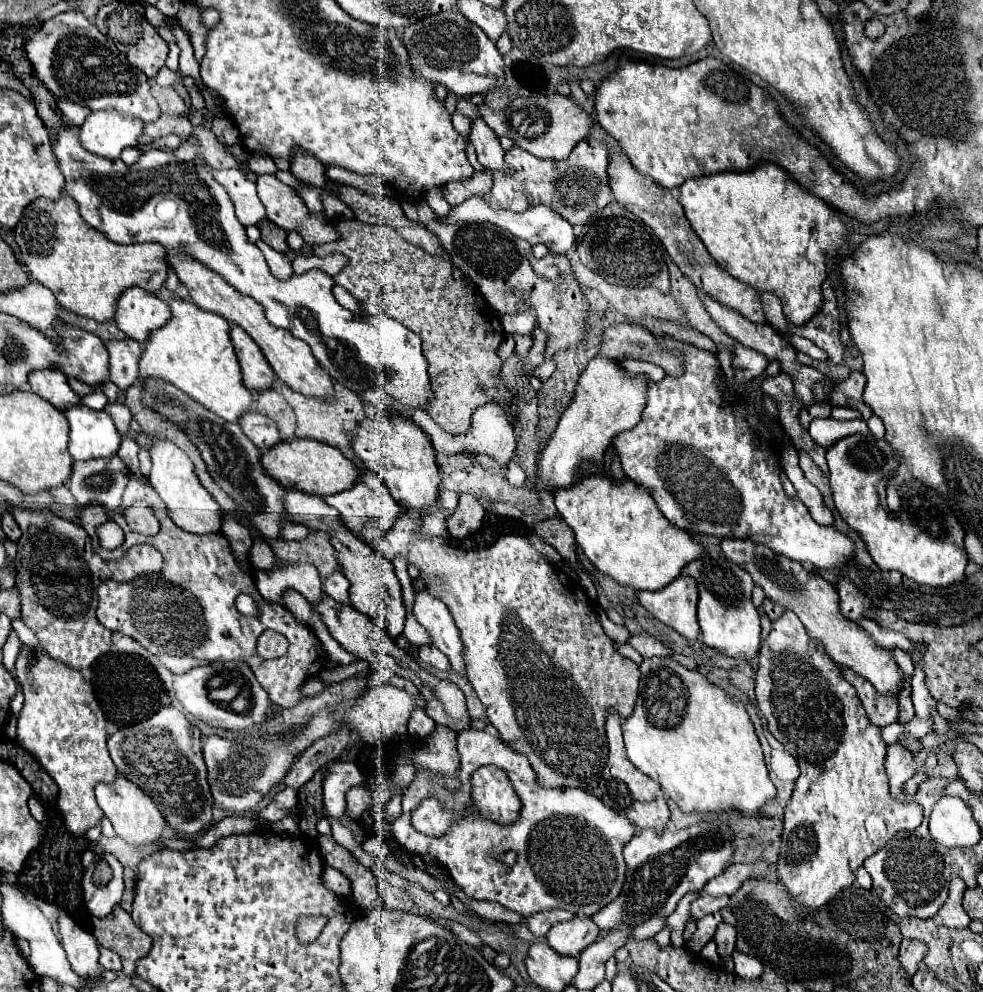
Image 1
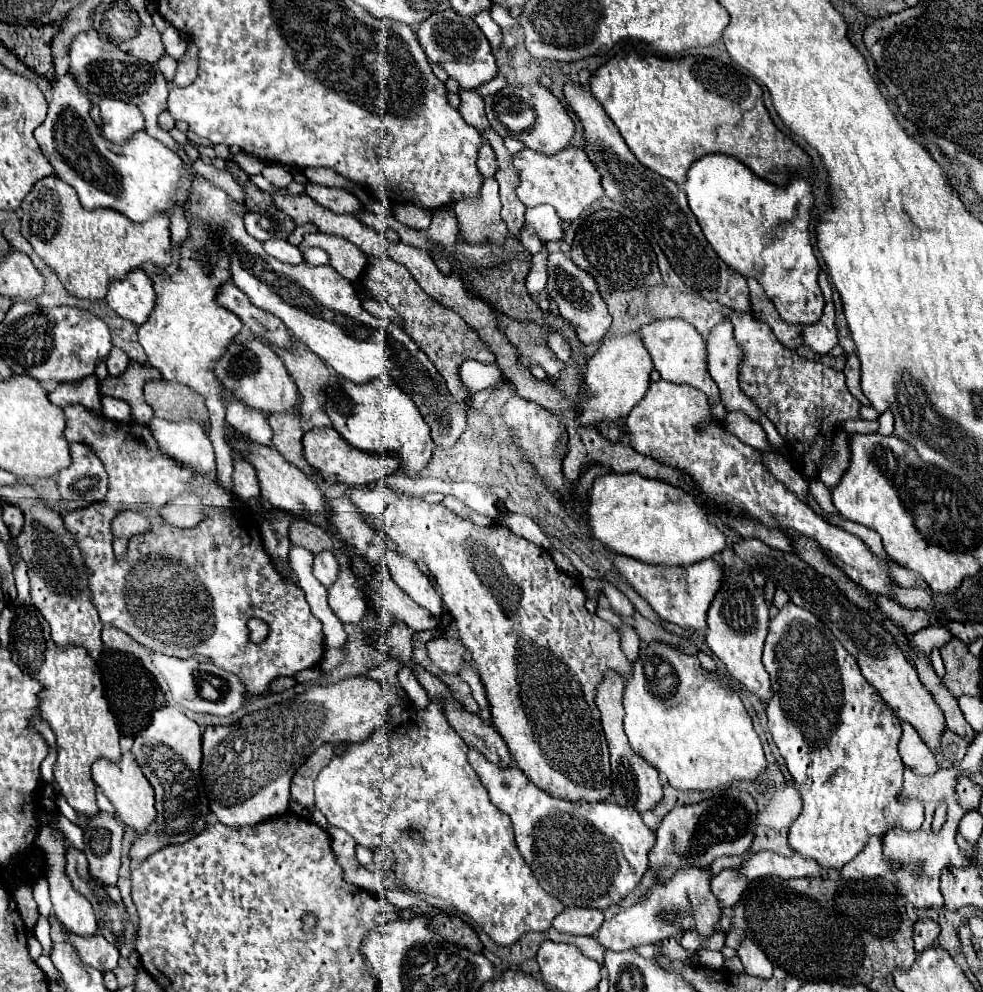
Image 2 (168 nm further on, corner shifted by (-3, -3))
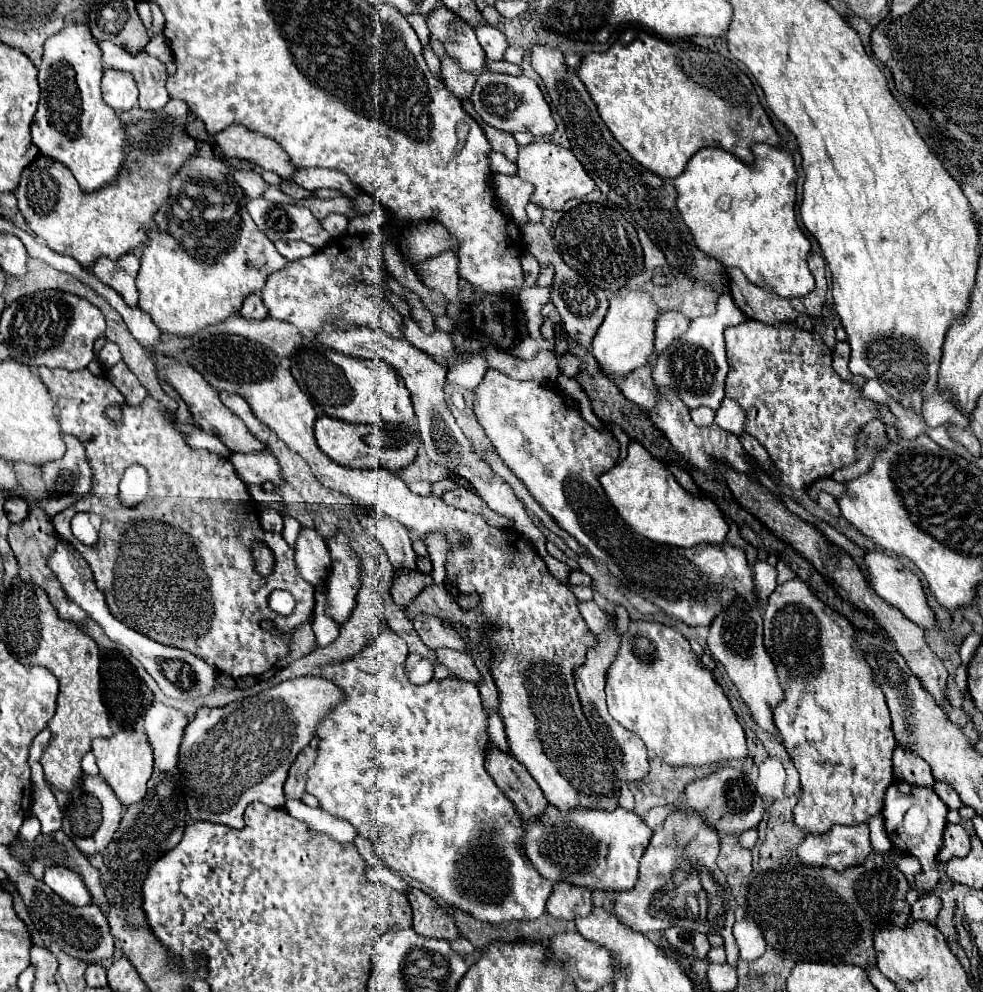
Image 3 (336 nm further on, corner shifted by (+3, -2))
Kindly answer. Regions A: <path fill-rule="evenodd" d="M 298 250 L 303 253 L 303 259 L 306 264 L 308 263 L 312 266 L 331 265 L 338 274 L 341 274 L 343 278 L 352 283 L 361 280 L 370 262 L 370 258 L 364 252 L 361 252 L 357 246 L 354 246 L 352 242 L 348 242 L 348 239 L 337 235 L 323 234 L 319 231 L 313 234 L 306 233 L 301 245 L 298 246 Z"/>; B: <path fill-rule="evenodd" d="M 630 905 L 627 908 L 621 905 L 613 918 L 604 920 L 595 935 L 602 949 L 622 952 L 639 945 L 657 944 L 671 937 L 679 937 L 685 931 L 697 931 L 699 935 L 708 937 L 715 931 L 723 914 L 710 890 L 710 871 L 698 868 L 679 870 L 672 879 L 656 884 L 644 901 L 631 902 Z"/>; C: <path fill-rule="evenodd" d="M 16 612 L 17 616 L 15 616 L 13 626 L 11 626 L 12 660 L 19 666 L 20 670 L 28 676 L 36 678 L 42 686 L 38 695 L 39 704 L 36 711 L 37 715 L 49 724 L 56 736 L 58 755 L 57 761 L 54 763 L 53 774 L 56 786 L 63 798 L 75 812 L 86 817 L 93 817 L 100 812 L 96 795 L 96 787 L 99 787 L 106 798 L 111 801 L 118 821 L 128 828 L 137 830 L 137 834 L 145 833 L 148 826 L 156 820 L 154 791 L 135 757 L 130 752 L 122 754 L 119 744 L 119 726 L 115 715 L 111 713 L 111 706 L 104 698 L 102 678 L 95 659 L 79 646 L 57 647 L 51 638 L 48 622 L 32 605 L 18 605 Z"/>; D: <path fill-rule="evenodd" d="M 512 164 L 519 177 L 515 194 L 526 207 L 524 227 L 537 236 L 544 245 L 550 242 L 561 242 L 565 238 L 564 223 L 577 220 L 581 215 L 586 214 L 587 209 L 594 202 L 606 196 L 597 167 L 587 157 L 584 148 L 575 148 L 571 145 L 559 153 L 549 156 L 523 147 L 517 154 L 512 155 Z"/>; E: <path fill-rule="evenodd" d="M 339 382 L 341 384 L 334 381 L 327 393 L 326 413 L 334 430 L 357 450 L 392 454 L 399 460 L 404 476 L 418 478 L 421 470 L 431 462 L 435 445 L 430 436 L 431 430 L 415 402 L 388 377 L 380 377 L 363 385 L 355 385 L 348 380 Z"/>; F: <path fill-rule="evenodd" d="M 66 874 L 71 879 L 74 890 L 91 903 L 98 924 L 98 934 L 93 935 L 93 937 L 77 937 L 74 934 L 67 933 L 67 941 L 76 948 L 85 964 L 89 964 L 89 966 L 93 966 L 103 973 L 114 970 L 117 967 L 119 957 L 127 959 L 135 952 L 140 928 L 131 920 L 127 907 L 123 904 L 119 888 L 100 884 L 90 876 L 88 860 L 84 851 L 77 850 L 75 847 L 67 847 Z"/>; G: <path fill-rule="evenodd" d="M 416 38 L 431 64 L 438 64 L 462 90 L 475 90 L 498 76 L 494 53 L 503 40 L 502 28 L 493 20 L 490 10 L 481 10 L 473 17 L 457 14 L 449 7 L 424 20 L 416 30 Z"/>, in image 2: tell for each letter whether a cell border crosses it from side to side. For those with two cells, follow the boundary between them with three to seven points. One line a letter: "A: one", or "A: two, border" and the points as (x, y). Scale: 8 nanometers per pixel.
A: two, border (301, 252), (307, 247), (319, 247), (326, 253), (329, 264)
B: one
C: two, border (122, 754), (116, 762), (100, 757), (91, 765), (90, 774), (96, 786)
D: two, border (526, 208), (542, 203), (549, 204), (564, 222)
E: one
F: two, border (98, 933), (114, 945), (120, 956)
G: two, border (473, 17), (472, 19), (488, 41), (493, 53)

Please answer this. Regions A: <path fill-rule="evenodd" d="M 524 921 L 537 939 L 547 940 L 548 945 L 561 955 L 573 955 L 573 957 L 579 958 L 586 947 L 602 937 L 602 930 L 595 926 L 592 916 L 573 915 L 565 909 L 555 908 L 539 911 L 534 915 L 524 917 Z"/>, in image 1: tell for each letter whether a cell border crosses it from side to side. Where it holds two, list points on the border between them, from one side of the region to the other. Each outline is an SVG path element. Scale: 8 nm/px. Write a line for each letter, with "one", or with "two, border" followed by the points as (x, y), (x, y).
A: two, border (575, 915), (569, 919), (556, 922), (547, 931), (545, 939)

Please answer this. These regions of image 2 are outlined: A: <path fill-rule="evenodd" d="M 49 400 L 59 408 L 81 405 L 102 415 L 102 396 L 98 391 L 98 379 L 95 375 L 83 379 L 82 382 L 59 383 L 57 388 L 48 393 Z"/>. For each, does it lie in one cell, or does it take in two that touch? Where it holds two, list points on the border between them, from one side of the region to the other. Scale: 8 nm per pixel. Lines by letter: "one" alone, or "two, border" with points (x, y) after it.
A: one

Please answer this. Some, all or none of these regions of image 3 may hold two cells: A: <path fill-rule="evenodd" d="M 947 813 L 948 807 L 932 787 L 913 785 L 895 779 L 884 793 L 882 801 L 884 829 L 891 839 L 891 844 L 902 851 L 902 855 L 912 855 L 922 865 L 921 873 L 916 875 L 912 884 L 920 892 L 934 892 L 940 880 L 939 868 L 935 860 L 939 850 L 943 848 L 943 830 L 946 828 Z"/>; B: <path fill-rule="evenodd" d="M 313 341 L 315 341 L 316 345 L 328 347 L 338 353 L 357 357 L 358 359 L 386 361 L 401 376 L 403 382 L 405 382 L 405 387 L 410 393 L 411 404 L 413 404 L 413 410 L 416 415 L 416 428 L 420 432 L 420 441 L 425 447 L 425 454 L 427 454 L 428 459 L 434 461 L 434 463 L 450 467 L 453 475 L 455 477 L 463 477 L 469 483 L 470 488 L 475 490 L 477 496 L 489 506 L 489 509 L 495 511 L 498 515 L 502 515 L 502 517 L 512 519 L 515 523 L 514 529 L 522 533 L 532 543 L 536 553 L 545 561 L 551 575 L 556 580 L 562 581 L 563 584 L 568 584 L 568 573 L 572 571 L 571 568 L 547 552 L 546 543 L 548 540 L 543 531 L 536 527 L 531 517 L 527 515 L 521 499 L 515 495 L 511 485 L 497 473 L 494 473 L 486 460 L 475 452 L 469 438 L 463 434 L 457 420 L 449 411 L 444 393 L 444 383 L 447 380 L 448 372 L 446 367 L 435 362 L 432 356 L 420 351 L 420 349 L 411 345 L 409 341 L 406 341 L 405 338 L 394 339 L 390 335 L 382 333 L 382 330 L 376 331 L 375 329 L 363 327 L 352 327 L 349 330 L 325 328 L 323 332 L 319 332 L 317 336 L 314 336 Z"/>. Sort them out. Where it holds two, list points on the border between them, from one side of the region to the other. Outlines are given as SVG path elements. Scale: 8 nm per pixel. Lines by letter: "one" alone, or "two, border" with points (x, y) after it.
A: one
B: one

